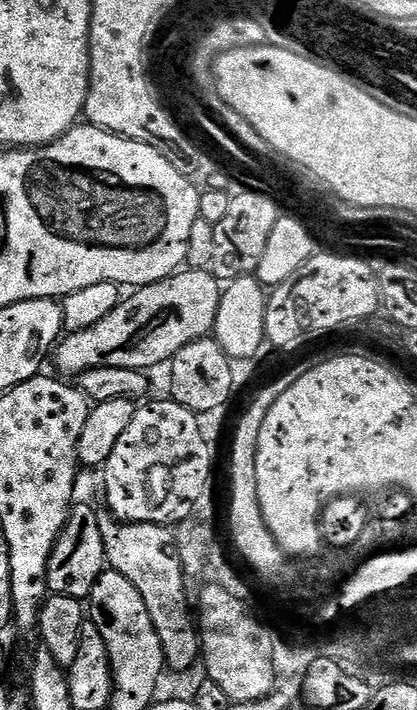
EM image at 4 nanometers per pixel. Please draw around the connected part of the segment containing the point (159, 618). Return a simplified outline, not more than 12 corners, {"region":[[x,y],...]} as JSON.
{"region":[[100,512],[104,558],[138,590],[169,669],[202,637],[167,527]]}

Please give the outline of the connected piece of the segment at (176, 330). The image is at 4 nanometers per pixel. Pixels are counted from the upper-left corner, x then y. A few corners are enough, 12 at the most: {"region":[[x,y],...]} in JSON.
{"region":[[181,270],[57,343],[57,373],[149,370],[212,332],[221,281]]}

